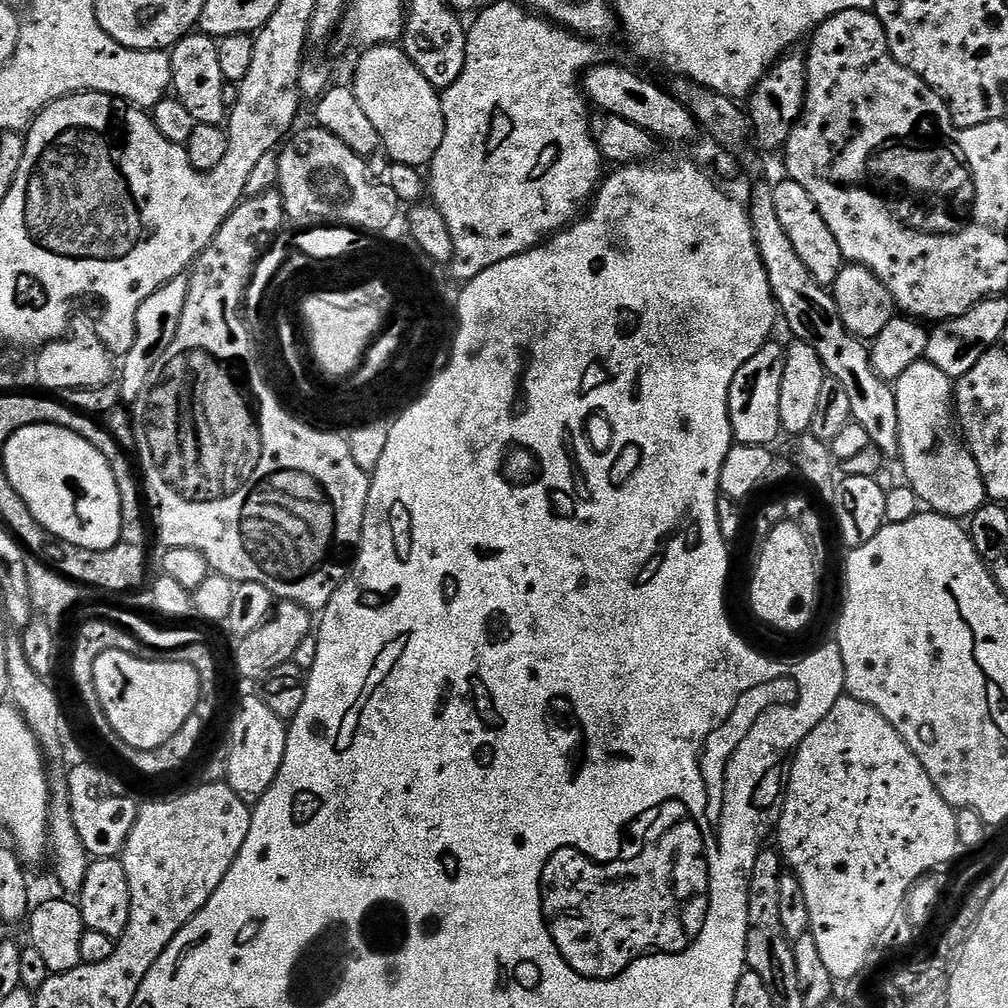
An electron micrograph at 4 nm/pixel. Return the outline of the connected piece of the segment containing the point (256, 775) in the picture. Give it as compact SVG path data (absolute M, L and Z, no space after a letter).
M252 694L241 702L240 709L232 720L232 729L229 730L228 741L226 741L228 749L226 783L230 790L234 790L234 794L238 794L238 798L242 798L242 802L254 806L264 797L266 790L270 790L274 778L278 778L278 770L282 770L282 762L286 758L287 741L288 724L282 718L278 718L278 714L274 714L274 710L270 710L270 706L266 706L266 702L262 702L259 695Z

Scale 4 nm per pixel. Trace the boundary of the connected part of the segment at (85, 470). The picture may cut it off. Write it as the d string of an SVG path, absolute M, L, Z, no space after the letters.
M28 424L9 438L2 456L3 475L12 483L12 488L18 490L32 517L48 531L49 536L86 550L110 550L121 543L122 498L118 494L114 470L104 455L86 442L86 438L61 428L59 424Z

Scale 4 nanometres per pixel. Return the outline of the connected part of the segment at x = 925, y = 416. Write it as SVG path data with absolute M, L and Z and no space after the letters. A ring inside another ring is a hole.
M926 358L914 362L906 374L902 374L894 382L894 389L898 408L898 430L900 431L900 458L899 463L904 464L904 472L916 491L920 500L925 500L927 507L934 512L953 518L968 518L977 512L986 502L986 493L982 474L968 453L967 447L962 443L957 429L954 427L954 380L953 377L942 374Z

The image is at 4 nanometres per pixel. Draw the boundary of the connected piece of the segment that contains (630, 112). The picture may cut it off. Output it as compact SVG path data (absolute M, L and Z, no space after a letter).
M597 63L582 76L582 91L601 113L611 114L646 130L657 141L688 140L698 132L696 119L677 102L671 91L659 88L648 80L643 80L628 68L616 64Z

